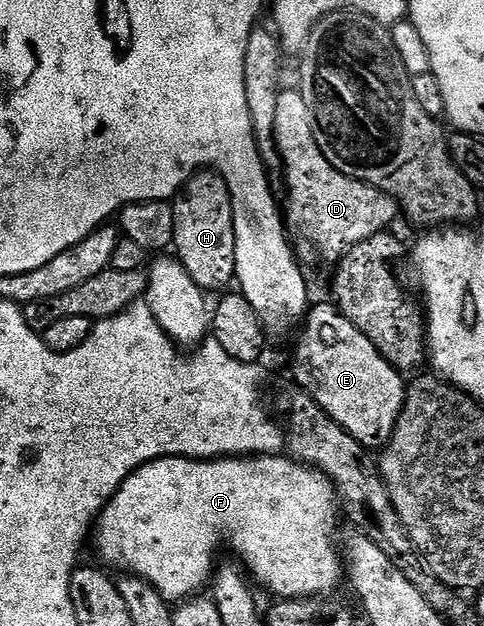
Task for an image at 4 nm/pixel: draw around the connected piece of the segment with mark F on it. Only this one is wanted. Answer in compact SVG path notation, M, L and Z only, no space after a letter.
M286 454L257 455L254 457L226 457L216 459L189 459L181 456L165 456L153 460L137 470L117 489L117 493L107 502L97 520L97 530L93 535L93 543L99 546L99 555L108 563L106 566L119 567L123 563L124 572L139 575L149 581L169 601L186 601L198 596L203 586L212 582L217 570L215 554L222 549L223 543L231 543L231 547L240 555L242 566L249 572L256 584L260 583L267 591L272 591L280 600L309 598L311 596L330 596L345 579L345 563L341 551L335 548L335 518L341 515L341 500L336 494L335 486L330 481L324 482L323 492L311 503L311 478L316 478L315 468L299 462Z

